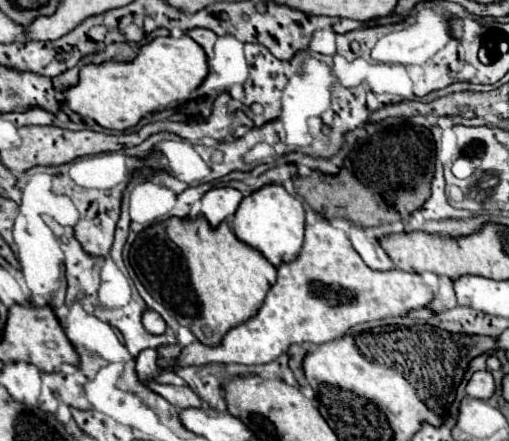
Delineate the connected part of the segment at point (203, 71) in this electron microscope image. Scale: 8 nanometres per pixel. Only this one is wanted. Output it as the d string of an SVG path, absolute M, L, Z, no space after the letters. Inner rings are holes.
M171 36L155 38L141 48L133 62L83 66L79 72L79 84L65 92L65 104L83 118L95 120L103 128L123 132L137 126L145 114L151 114L161 106L189 100L207 78L207 72L207 54L203 46L189 36L181 36L179 40Z

